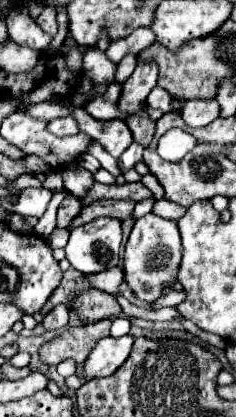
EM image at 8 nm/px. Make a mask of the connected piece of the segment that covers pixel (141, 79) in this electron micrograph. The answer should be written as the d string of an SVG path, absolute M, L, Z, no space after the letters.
M138 61L134 73L128 77L128 81L122 85L122 97L120 97L120 109L122 111L138 111L142 103L146 101L148 93L156 85L158 79L158 65L156 61Z

